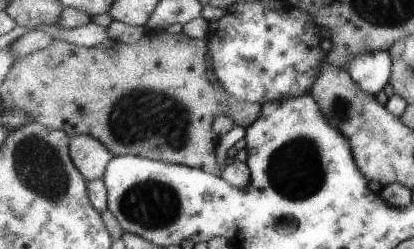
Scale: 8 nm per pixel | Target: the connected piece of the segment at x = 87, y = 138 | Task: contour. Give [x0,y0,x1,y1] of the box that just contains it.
[70,133,114,182]

